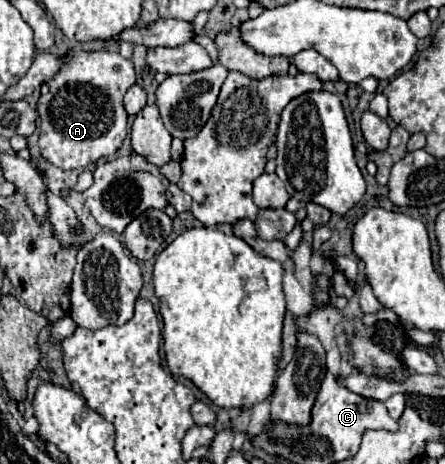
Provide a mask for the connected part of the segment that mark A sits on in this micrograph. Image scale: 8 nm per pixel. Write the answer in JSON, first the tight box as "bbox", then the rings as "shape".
{"bbox":[38,51,136,169],"shape":[[[80,51],[66,53],[58,75],[48,81],[48,95],[38,101],[40,115],[40,153],[62,169],[84,169],[100,157],[114,155],[126,137],[124,93],[136,83],[134,65],[120,53]]]}

